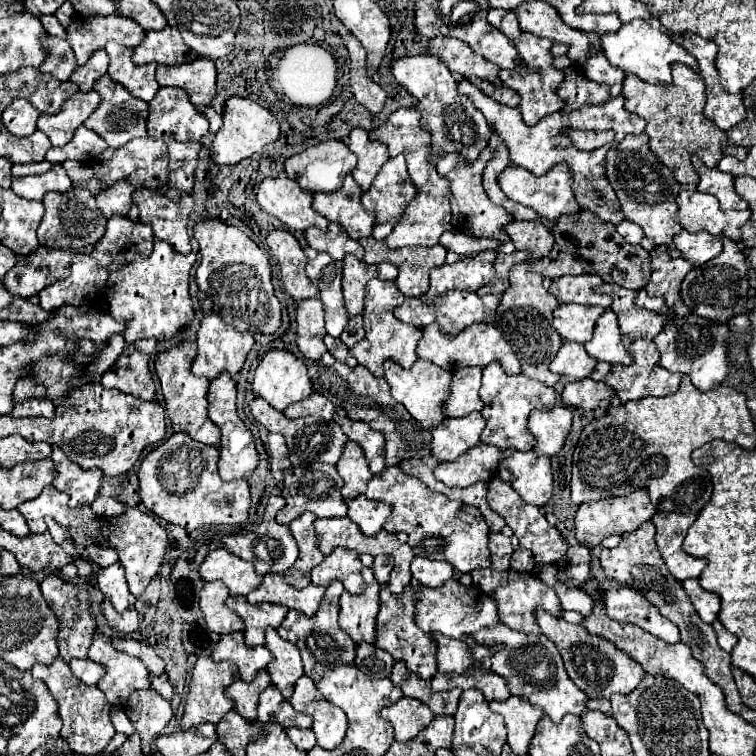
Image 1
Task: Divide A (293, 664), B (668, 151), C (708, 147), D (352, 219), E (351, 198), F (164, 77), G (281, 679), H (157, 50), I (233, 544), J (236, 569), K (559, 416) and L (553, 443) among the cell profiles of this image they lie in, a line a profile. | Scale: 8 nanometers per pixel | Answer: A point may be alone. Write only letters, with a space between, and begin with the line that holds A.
A G
B C
D E
F
H
I
J
K L

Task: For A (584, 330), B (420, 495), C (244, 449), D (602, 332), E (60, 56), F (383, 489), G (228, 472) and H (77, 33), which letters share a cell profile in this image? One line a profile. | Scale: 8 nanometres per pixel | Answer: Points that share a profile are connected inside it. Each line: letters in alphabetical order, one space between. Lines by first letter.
A
B F
C G
D
E
H

